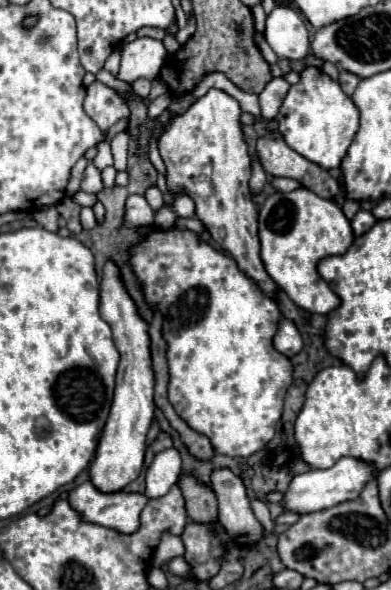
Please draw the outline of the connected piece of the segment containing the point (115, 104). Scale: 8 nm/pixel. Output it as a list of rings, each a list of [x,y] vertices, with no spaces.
[[[98,81],[86,87],[84,111],[102,131],[108,131],[116,121],[130,117],[128,101],[118,95],[118,91]]]

